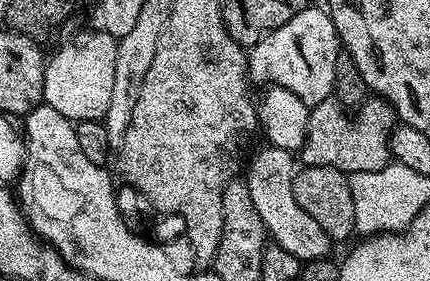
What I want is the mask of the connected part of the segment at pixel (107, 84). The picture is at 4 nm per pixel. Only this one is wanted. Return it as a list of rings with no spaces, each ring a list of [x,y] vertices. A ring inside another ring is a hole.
[[[97,27],[81,29],[46,60],[43,69],[43,101],[72,123],[102,120],[113,95],[118,40]]]

